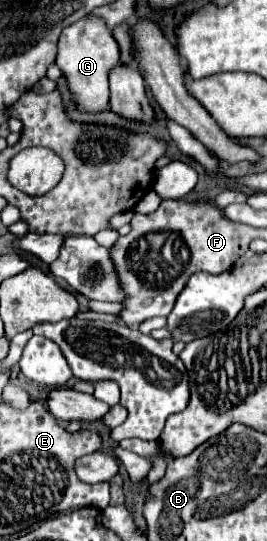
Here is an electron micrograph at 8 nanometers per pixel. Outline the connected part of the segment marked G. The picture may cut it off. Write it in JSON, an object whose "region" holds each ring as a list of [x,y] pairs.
{"region":[[[84,17],[82,21],[76,21],[76,25],[70,25],[62,31],[62,37],[58,41],[58,55],[56,65],[62,71],[68,89],[72,93],[72,103],[78,111],[106,111],[108,109],[108,75],[118,65],[118,43],[110,37],[110,29],[102,19],[96,17]]]}

